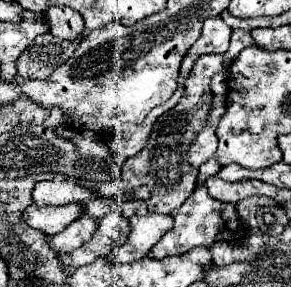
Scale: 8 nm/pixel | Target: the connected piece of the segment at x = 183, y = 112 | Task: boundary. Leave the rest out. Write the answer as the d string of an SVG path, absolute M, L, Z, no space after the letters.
M205 54L195 62L195 66L193 66L193 70L185 82L187 88L185 88L183 98L179 100L179 104L173 110L169 110L167 114L163 114L159 118L159 122L155 124L155 128L151 132L149 144L137 156L129 158L123 164L123 176L119 180L97 182L97 184L77 180L77 184L91 188L91 190L99 190L99 194L103 194L107 198L117 196L125 190L149 186L153 190L151 200L147 200L147 206L151 212L171 214L173 210L177 210L191 196L191 192L197 188L199 170L187 162L187 152L189 152L189 146L193 142L193 136L207 124L207 116L211 110L211 86L209 86L209 82L221 68L223 68L223 56L221 54Z

